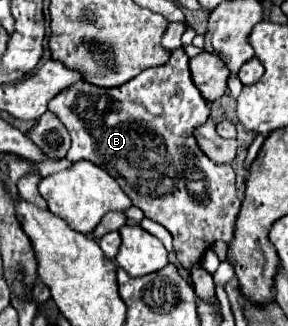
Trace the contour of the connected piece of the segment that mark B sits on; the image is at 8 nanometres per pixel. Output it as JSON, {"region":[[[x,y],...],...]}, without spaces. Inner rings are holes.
{"region":[[[184,47],[176,49],[176,53],[171,54],[170,61],[162,67],[146,69],[126,85],[114,89],[102,89],[86,81],[76,81],[76,85],[70,85],[68,89],[64,89],[64,93],[58,93],[48,103],[48,109],[56,117],[60,117],[60,121],[70,131],[72,147],[66,157],[70,161],[90,161],[112,175],[124,189],[124,193],[132,199],[132,205],[142,209],[144,217],[164,225],[172,233],[174,253],[178,257],[178,263],[186,271],[192,271],[200,263],[214,241],[232,241],[234,221],[240,211],[240,199],[234,187],[234,169],[230,164],[212,163],[194,141],[192,131],[196,129],[196,125],[202,125],[208,119],[210,107],[192,83],[189,57],[184,53]],[[136,155],[144,155],[146,159],[156,163],[140,167],[140,163],[136,163]]]}

